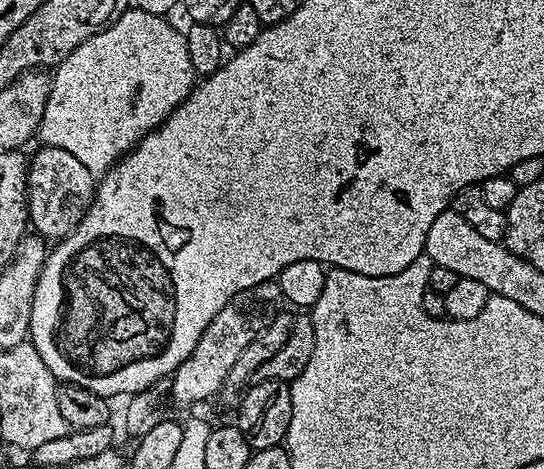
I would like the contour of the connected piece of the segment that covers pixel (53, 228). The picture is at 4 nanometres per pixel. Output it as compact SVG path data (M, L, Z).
M47 145L39 148L36 156L28 159L28 218L35 234L45 241L65 239L82 221L96 194L97 180L66 149Z

